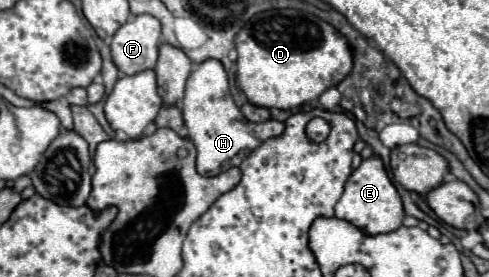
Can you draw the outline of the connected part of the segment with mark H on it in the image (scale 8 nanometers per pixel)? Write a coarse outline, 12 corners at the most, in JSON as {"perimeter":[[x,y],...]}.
{"perimeter":[[218,59],[190,73],[180,101],[198,173],[236,167],[280,121],[236,107]]}

